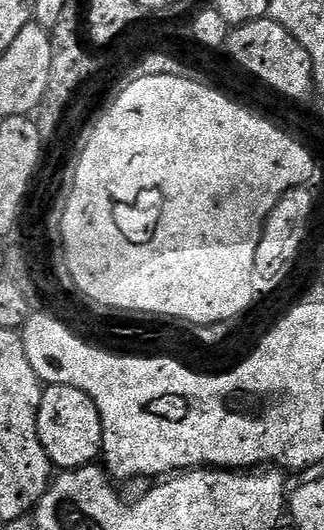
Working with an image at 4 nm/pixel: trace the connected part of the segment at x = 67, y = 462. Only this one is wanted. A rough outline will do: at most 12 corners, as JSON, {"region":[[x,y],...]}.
{"region":[[73,386],[44,387],[37,434],[59,470],[95,464],[101,414]]}

